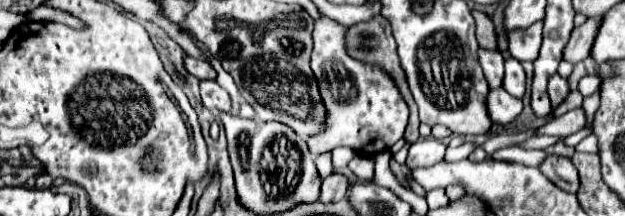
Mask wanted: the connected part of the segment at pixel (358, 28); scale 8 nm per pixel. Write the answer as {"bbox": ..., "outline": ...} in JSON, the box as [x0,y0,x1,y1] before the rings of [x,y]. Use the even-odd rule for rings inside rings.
{"bbox":[347,16,419,142],"outline":[[[377,16],[369,22],[359,22],[359,24],[353,24],[347,32],[347,50],[353,58],[361,60],[361,62],[369,62],[369,64],[379,64],[383,66],[397,82],[405,102],[409,104],[409,110],[411,110],[411,116],[409,116],[409,126],[405,130],[405,140],[407,142],[415,142],[419,138],[419,116],[417,116],[417,104],[409,92],[409,84],[407,84],[407,78],[405,78],[405,72],[401,68],[401,62],[399,62],[399,56],[397,56],[397,44],[393,42],[393,34],[391,34],[391,24],[383,18],[383,16]]]}

